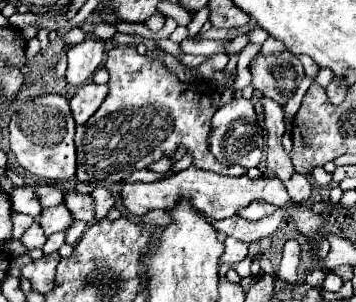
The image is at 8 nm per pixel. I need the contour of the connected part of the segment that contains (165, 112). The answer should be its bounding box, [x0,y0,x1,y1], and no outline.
[75,46,241,186]

